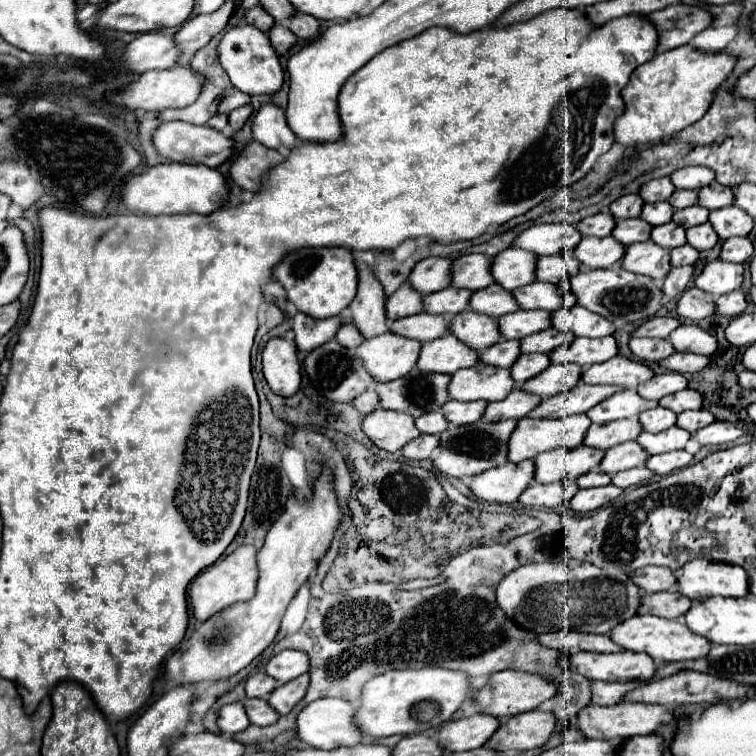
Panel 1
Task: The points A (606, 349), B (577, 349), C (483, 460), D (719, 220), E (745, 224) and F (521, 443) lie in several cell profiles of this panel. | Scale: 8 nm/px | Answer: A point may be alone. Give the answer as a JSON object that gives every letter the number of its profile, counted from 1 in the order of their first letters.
{"A":1,"B":1,"C":2,"D":3,"E":3,"F":4}

